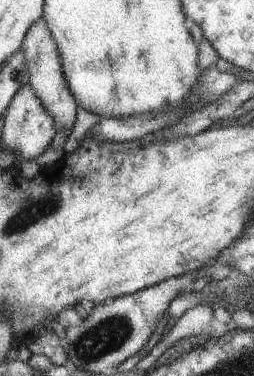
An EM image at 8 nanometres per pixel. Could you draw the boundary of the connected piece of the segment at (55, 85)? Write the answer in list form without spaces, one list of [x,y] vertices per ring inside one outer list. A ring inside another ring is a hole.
[[[42,18],[28,28],[22,42],[21,51],[24,52],[24,58],[26,58],[29,84],[36,96],[42,101],[42,104],[44,104],[44,108],[52,114],[52,120],[54,120],[57,130],[72,130],[74,122],[76,122],[78,103],[74,100],[74,96],[72,96],[72,92],[70,92],[64,78],[57,44]]]

